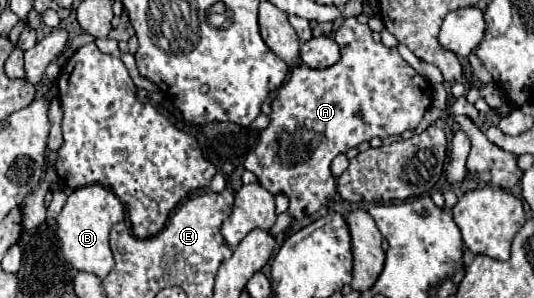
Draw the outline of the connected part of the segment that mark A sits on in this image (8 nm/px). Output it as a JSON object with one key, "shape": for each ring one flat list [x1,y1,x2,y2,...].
{"shape":[[354,17,344,19,342,27,334,33,336,43,342,49,342,57,328,69,310,69,298,65,290,71,290,77,278,89,272,101,272,115,268,129,262,131,256,149,246,157,244,167,258,177,258,183,272,195,284,191,290,199,290,215,304,219,324,207,336,193,336,179,330,173,330,161,346,153,348,149,370,141,374,137,402,135,408,129,416,129,424,117,424,111,432,103,432,85,418,75,398,53,396,47,386,47,372,39,368,25,358,23]]}

